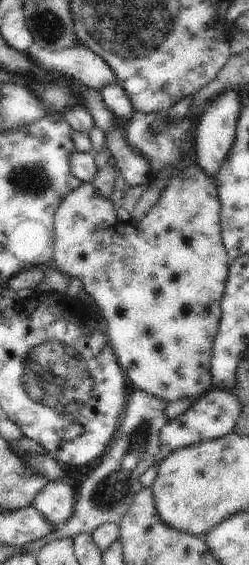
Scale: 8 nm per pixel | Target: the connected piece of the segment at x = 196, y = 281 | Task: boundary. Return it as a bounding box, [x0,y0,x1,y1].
[51,162,231,405]

